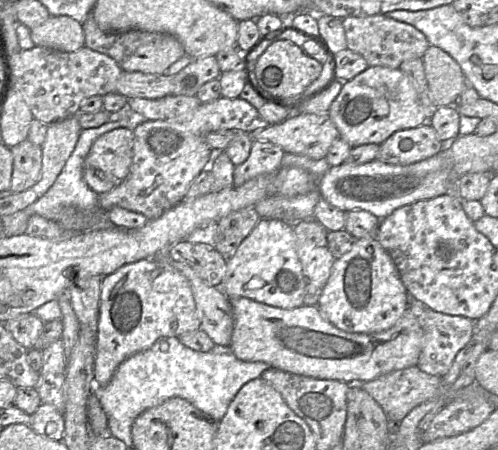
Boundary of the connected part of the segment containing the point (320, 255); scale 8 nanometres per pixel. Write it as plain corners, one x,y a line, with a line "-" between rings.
315,219
298,221
294,223
293,229
297,254
306,277
303,303
305,306
315,306
336,260
328,249
328,230

